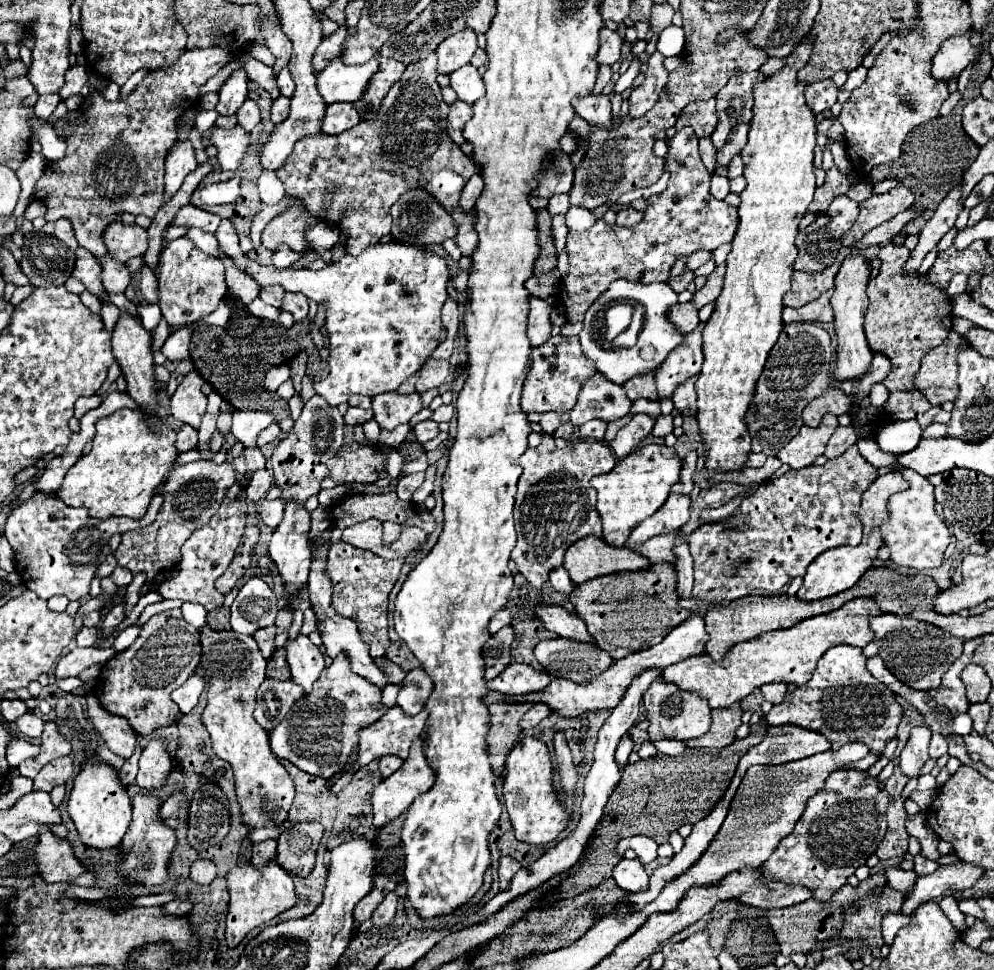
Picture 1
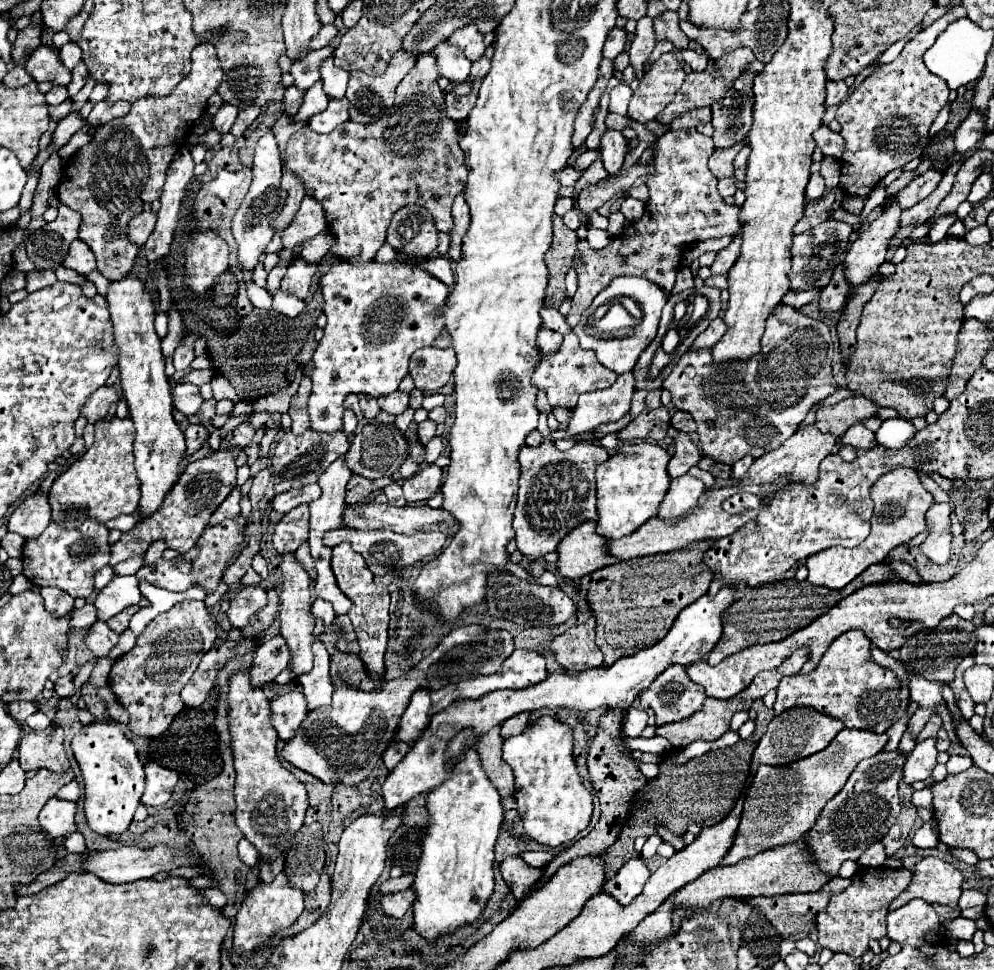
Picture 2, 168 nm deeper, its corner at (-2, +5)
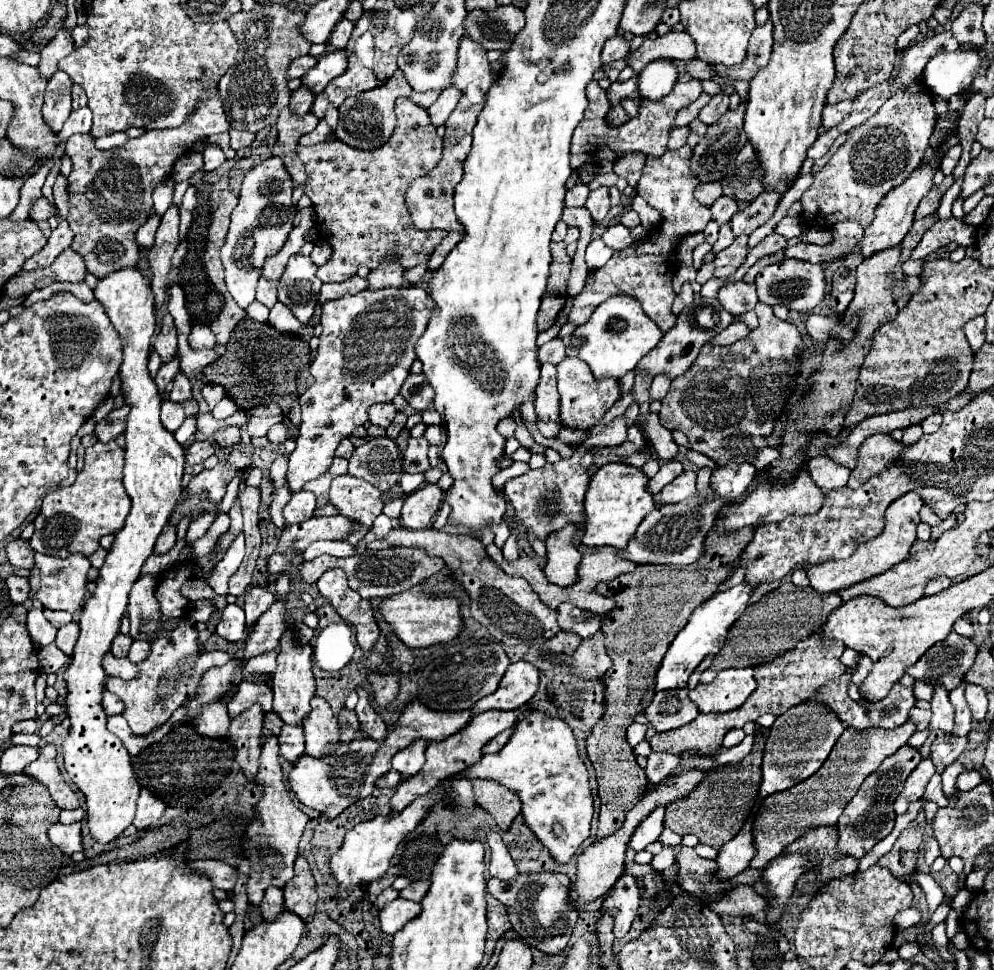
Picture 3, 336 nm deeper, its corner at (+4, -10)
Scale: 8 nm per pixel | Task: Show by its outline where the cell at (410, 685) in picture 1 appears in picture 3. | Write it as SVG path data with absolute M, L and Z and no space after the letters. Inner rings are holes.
M415 739L409 747L397 751L393 755L393 769L397 769L403 775L403 779L419 773L425 765L425 747L425 739Z

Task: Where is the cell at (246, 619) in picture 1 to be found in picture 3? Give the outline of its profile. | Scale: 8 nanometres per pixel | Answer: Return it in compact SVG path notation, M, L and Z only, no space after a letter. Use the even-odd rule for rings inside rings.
M227 605L217 625L217 635L227 641L241 641L245 637L245 613L239 605Z

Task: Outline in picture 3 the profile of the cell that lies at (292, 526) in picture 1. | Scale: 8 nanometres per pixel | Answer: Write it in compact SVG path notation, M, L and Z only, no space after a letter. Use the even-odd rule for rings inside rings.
M287 623L285 633L279 639L279 655L277 655L277 669L271 681L273 687L273 711L279 713L279 717L285 723L297 723L301 725L303 717L311 711L309 701L315 695L315 677L311 673L311 645L297 643L297 631L293 623Z

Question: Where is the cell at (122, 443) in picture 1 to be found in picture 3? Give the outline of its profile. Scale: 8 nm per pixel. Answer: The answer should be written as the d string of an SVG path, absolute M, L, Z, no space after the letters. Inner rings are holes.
M109 441L107 445L95 443L85 451L85 467L77 473L71 487L57 487L45 495L39 515L35 517L35 533L31 545L35 551L55 557L69 557L71 553L91 555L99 549L99 539L117 533L125 525L131 509L131 499L123 487L123 449Z

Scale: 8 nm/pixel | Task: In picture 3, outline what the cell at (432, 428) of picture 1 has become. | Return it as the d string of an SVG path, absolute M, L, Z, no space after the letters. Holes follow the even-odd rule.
M411 437L403 459L403 469L407 473L425 473L429 469L427 449L429 449L429 443L425 437L417 437L417 439Z

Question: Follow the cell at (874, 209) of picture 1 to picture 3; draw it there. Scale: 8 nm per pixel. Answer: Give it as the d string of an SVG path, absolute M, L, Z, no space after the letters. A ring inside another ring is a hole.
M949 175L949 177L945 177L943 185L939 185L939 187L931 187L931 191L927 193L927 197L921 199L921 203L919 203L917 211L915 211L915 219L923 219L923 217L935 213L935 209L937 209L939 203L941 203L941 197L945 195L945 189L949 189L951 183L953 183L953 177Z

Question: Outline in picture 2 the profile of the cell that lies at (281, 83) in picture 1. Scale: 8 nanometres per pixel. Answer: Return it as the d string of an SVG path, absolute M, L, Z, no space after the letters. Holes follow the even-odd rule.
M325 46L321 50L310 51L302 60L294 63L291 67L291 74L295 76L295 86L299 90L311 88L321 76L319 76L319 66L327 56L333 56L333 46Z

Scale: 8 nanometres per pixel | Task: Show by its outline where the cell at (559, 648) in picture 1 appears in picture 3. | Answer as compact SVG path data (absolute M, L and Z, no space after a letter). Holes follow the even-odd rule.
M603 633L583 639L571 655L571 673L579 679L597 679L611 667L611 659L603 645Z

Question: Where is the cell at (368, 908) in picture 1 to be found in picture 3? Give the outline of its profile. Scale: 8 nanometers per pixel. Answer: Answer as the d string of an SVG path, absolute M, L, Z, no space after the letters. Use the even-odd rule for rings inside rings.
M415 881L415 883L411 883L409 887L405 887L405 889L401 889L401 893L399 893L399 897L403 897L403 899L411 899L411 901L421 901L423 897L425 897L425 891L429 889L429 881Z

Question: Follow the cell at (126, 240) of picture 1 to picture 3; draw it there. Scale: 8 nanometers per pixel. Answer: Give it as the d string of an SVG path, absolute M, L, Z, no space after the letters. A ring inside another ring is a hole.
M151 215L151 217L147 219L147 223L139 227L139 231L135 233L135 243L137 243L139 247L149 249L149 247L153 245L153 241L155 241L155 231L157 231L157 227L159 227L159 221L161 221L159 215Z

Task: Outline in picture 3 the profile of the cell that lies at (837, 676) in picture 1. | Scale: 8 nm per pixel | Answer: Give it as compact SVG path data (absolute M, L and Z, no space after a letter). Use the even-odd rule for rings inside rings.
M847 667L847 669L845 669L845 675L841 675L837 681L829 681L825 687L817 689L817 691L813 693L813 697L809 697L809 699L819 699L823 705L827 705L827 707L841 719L841 723L843 723L845 727L853 727L855 731L863 731L863 729L871 729L871 727L879 727L879 729L889 731L889 729L901 727L901 725L907 721L907 715L909 715L909 711L911 711L913 705L915 705L913 689L895 683L887 697L883 697L883 699L879 699L879 701L869 701L869 703L861 705L861 703L851 701L851 697L847 695L847 687L849 687L849 683L851 683L853 673L855 673L855 667Z

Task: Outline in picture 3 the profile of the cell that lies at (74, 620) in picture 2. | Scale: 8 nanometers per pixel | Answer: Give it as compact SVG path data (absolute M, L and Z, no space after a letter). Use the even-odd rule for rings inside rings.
M71 621L69 625L65 625L65 627L61 627L61 629L57 631L55 643L57 643L57 647L59 647L63 653L71 655L71 653L73 653L73 647L75 647L75 643L77 643L77 637L79 637L79 623L77 623L77 621Z

